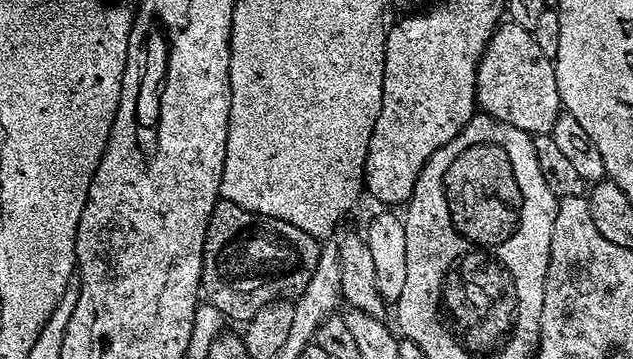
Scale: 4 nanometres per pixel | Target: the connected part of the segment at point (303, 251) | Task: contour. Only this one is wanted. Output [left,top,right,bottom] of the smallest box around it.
[201,200,323,324]

